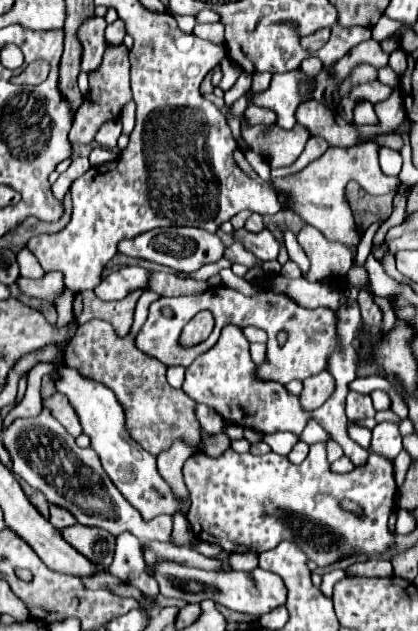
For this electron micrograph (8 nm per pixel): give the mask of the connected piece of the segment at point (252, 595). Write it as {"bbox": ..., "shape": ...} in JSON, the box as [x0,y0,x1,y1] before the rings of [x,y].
{"bbox":[151,562,287,614],"shape":[[[155,562],[155,566],[151,566],[153,570],[153,578],[159,584],[159,590],[163,596],[167,598],[181,598],[185,602],[201,602],[205,598],[223,604],[231,610],[237,612],[247,612],[247,614],[267,614],[269,610],[273,610],[279,604],[285,604],[287,600],[287,590],[283,580],[273,574],[267,572],[263,568],[255,568],[251,572],[207,572],[207,570],[199,570],[199,568],[189,568],[189,566],[179,566],[177,562]]]}

